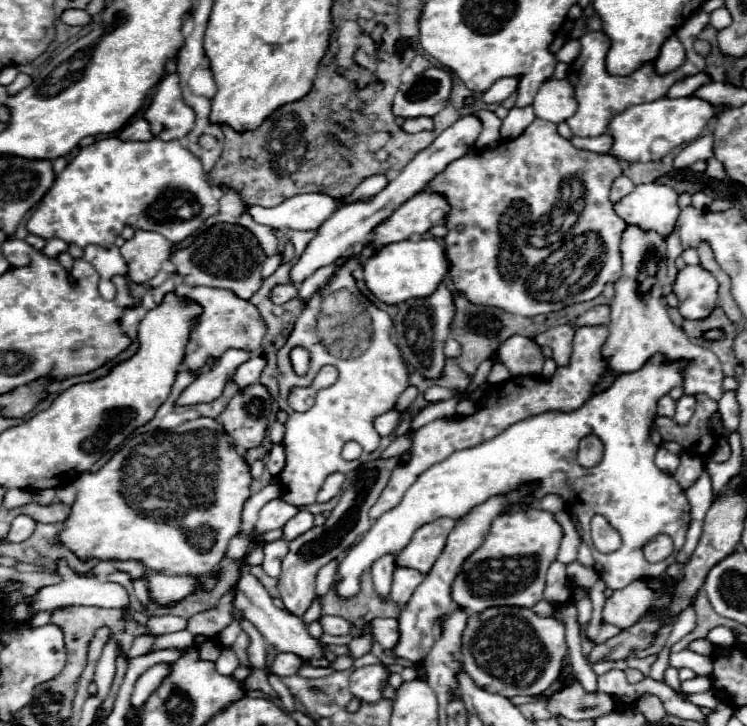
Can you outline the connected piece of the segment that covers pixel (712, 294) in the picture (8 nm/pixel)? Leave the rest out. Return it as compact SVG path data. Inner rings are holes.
M685 267L679 271L677 281L673 283L673 291L679 297L679 311L685 319L707 319L717 307L717 279L701 269Z

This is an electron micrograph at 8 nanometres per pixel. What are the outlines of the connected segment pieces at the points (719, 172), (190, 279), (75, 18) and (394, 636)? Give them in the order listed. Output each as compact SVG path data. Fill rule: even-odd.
M707 159L707 163L709 163L709 167L707 167L707 171L705 171L705 173L707 173L709 177L719 179L719 181L721 181L721 179L729 179L729 177L727 177L727 173L725 173L725 167L723 167L717 159Z
M229 223L213 225L201 233L191 247L177 249L171 255L171 263L175 265L177 275L183 279L183 285L229 289L241 299L251 299L251 295L255 295L255 291L261 287L261 269L265 259L267 257L261 253L257 239L245 227Z
M69 9L63 13L61 17L67 25L89 25L91 23L91 15L87 11L79 11L79 9Z
M375 619L373 621L375 641L385 649L393 649L399 641L399 629L397 627L399 627L397 619Z

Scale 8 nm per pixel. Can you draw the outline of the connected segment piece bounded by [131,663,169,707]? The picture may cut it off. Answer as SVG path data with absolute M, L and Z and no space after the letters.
M157 663L157 665L149 667L135 683L131 705L141 707L147 701L147 697L161 685L163 677L167 677L167 675L169 675L169 665L165 665L165 663Z

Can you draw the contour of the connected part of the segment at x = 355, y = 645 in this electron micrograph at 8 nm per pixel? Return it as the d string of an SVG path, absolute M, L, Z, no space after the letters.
M365 631L363 637L355 637L349 645L351 649L351 659L357 659L357 657L363 657L365 653L371 651L371 635Z

